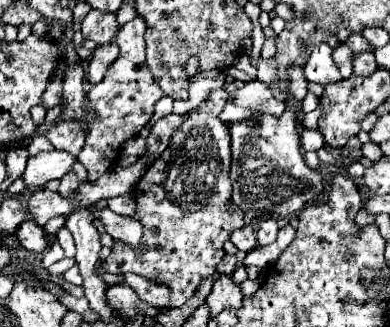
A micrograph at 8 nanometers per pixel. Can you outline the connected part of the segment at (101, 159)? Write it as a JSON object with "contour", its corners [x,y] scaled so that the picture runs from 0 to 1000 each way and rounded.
{"contour":[[[346,52],[305,89],[295,113],[295,131],[305,138],[305,174],[274,211],[264,248],[238,260],[233,278],[218,291],[233,315],[233,333],[249,346],[249,358],[218,382],[223,425],[208,468],[197,474],[197,486],[223,517],[223,554],[249,554],[300,498],[310,443],[326,425],[356,413],[356,401],[382,376],[397,315],[423,297],[372,193],[372,89],[377,83],[367,70],[367,52]]]}

